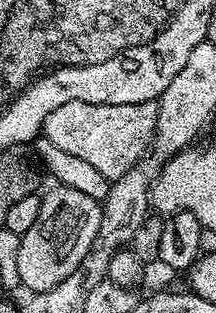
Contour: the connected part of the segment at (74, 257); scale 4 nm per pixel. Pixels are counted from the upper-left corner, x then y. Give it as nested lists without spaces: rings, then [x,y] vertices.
[[[62,185],[54,186],[54,188],[54,191],[44,192],[41,195],[39,221],[35,221],[35,225],[31,225],[31,229],[27,229],[27,233],[20,236],[18,242],[21,244],[17,247],[17,275],[21,278],[22,285],[26,287],[26,292],[29,293],[55,289],[55,285],[59,285],[59,281],[67,281],[67,277],[71,277],[71,273],[75,273],[75,269],[79,269],[83,257],[87,257],[87,253],[93,248],[93,242],[99,233],[101,203],[75,188]]]

